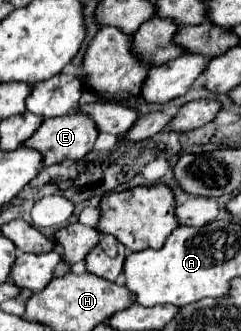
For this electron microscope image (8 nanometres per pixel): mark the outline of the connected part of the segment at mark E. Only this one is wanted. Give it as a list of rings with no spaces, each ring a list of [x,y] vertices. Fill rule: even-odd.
[[[69,113],[45,119],[23,147],[39,149],[39,153],[43,153],[43,165],[49,167],[63,161],[83,159],[91,151],[97,135],[99,133],[91,117],[83,113]]]

